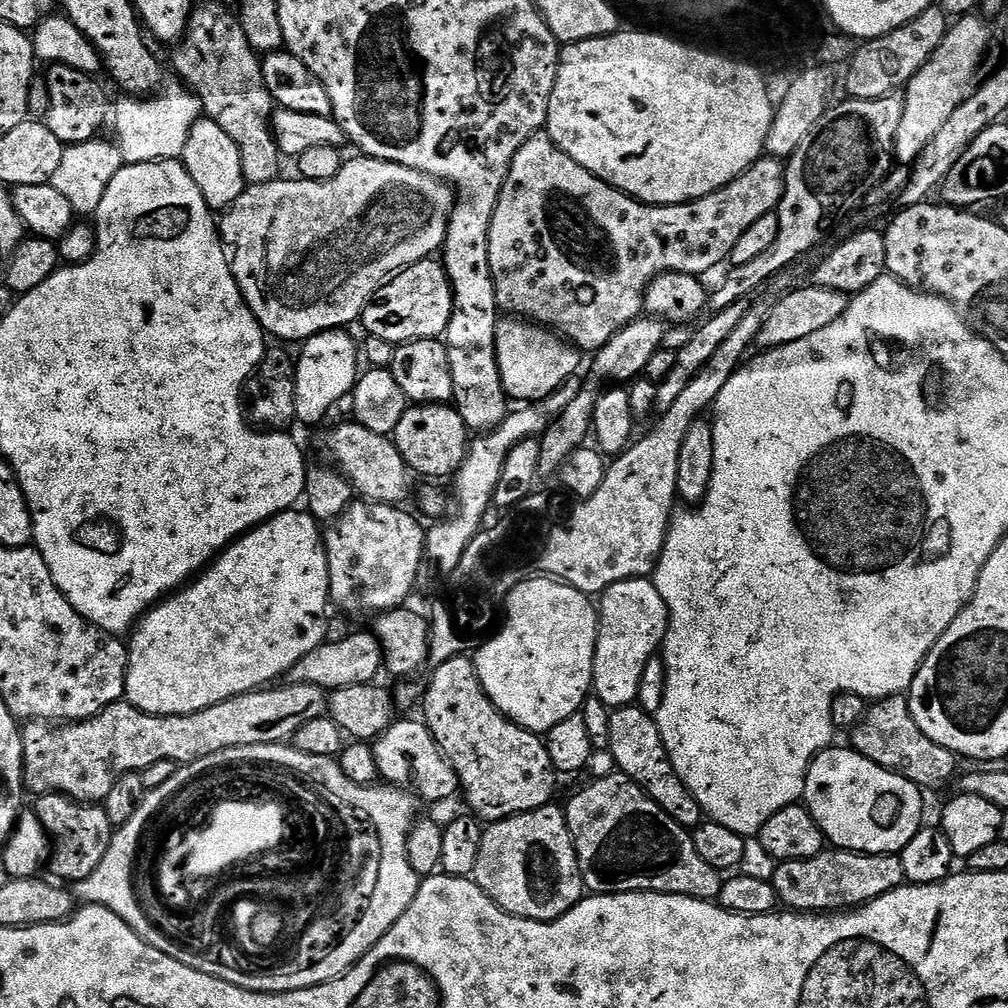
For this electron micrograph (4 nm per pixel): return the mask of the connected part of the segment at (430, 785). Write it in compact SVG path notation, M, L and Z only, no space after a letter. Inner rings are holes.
M393 719L388 729L375 739L372 749L374 758L378 762L380 775L392 786L412 784L411 791L421 801L422 799L448 800L455 792L457 795L460 779L456 777L454 766L446 759L438 742L430 734L427 724L419 719L416 720Z

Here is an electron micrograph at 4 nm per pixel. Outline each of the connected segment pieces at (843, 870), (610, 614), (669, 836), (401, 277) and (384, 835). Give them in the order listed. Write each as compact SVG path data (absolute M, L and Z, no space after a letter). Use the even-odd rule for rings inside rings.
M825 850L814 858L805 860L782 860L777 863L771 884L776 891L776 899L785 909L797 914L840 914L845 910L855 910L879 896L890 894L895 888L905 887L904 871L899 855L870 856L867 852L845 852Z
M647 577L626 579L608 587L598 602L599 634L596 636L593 691L610 710L637 701L647 662L655 657L668 632L669 610L655 583Z
M623 774L604 776L585 786L566 804L568 829L580 863L580 877L592 894L617 892L665 892L671 896L689 896L695 900L715 901L720 895L725 877L710 862L698 855L692 832L683 828L666 810L658 807L630 777Z
M439 259L419 260L395 273L373 296L362 317L364 332L386 338L392 345L411 340L438 340L443 337L452 313L452 284Z
M288 742L282 744L259 744L258 746L234 746L230 750L222 750L213 756L198 758L193 764L177 767L174 778L170 778L170 782L162 782L162 786L151 789L145 795L138 806L138 810L134 810L134 818L130 818L130 822L119 825L113 831L110 850L106 850L106 858L102 858L102 863L98 865L98 870L94 870L94 874L90 874L90 878L75 881L74 894L85 905L97 904L114 914L118 914L118 918L122 918L122 922L130 925L154 950L162 950L162 954L170 954L170 958L174 958L194 970L202 970L202 974L210 974L214 978L222 978L222 982L230 982L230 986L238 986L242 990L278 994L279 992L306 990L307 988L313 988L331 980L339 980L368 951L374 946L378 946L378 942L391 930L394 922L398 922L398 918L402 918L402 914L406 914L410 902L414 902L414 898L420 889L422 876L415 872L407 856L407 840L416 816L414 812L417 801L407 791L393 791L388 786L383 786L384 788L380 788L381 786L364 786L359 789L361 810L374 823L380 824L380 849L378 849L380 869L378 870L378 878L376 879L376 885L367 906L362 909L359 915L360 921L358 922L358 926L354 926L354 930L350 930L346 934L346 938L342 938L342 946L335 951L335 955L330 957L329 960L319 963L317 968L308 969L306 972L301 971L296 975L281 977L244 976L232 969L223 968L218 963L211 963L209 959L203 959L200 956L191 956L187 952L176 948L176 945L168 944L168 940L164 940L164 937L160 936L159 932L153 931L152 928L149 928L148 924L145 924L146 915L141 914L136 900L133 900L135 886L131 876L131 868L136 865L133 851L137 849L137 836L141 836L141 831L145 827L145 821L149 820L149 813L152 813L153 809L156 809L156 805L160 804L160 800L163 797L169 797L169 793L179 787L184 780L189 780L189 778L194 777L198 772L204 771L204 768L208 767L208 765L211 765L213 762L223 762L224 760L236 760L239 757L267 760L271 764L280 764L282 767L290 766L296 771L297 776L303 778L309 784L322 786L329 797L332 798L337 798L336 796L352 796L355 792L358 792L358 785L350 782L350 778L346 778L346 774L342 774L342 766L333 757L323 756L322 754L302 754L302 750L293 748L291 743Z

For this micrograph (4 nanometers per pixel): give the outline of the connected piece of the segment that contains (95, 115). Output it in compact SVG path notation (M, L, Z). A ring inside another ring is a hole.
M53 64L47 69L48 81L48 115L46 123L54 138L61 140L65 146L81 144L87 140L97 139L101 135L100 127L104 119L110 116L110 100L104 93L102 85L95 75L71 68L69 64Z

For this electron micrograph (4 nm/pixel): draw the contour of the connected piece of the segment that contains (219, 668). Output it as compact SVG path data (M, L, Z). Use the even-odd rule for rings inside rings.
M289 510L281 512L279 516L272 517L264 524L259 524L251 532L241 534L238 539L232 541L216 559L203 569L191 582L183 585L179 590L164 597L163 601L151 608L140 617L131 633L132 644L127 645L128 650L128 677L126 678L127 703L132 704L138 710L155 716L181 716L182 714L194 714L198 710L206 710L210 706L218 706L218 702L226 702L235 696L241 696L247 692L255 692L281 678L287 677L288 671L310 650L314 650L319 644L325 643L328 632L328 608L330 609L330 593L328 591L328 555L324 549L324 536L318 521L307 510Z

